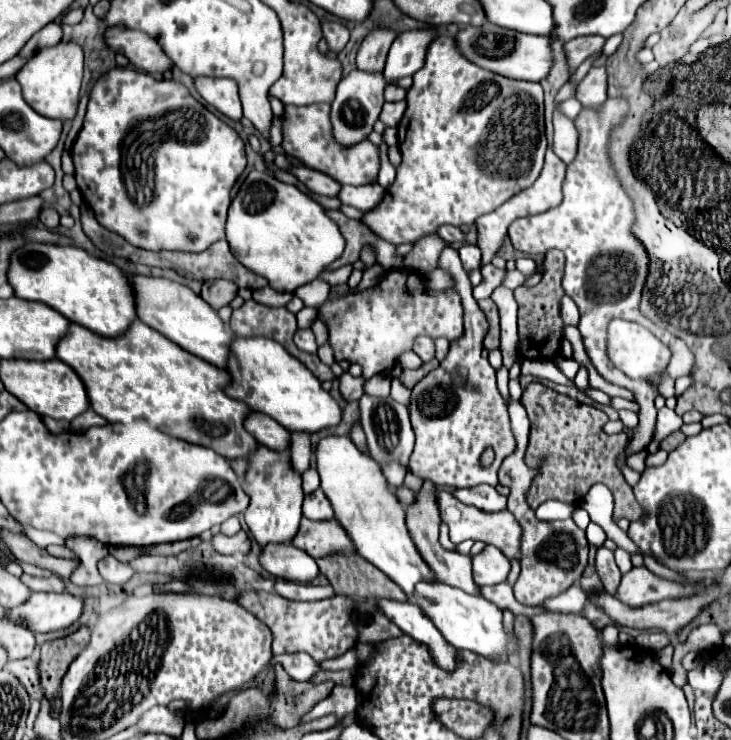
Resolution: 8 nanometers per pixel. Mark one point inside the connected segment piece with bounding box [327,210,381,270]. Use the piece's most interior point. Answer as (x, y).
(356, 233)

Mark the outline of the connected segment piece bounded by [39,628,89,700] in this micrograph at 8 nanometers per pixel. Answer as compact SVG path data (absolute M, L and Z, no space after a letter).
M81 628L73 632L71 636L65 636L53 642L45 642L41 646L39 680L41 680L41 688L47 700L53 700L53 696L59 694L61 678L65 676L75 656L87 646L87 642L89 642L89 628Z

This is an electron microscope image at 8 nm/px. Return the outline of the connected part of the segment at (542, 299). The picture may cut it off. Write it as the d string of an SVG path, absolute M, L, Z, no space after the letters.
M550 250L543 260L543 278L533 288L517 288L515 300L519 302L519 354L523 358L549 358L557 354L563 340L563 320L560 315L560 301L565 295L561 290L561 279L564 274L565 256L560 250Z

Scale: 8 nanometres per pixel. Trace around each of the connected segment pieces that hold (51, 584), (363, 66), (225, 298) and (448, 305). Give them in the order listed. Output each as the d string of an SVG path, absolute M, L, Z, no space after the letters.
M23 574L21 580L33 590L33 592L63 592L65 586L59 576L49 576L49 578L35 578L29 574Z
M387 28L373 30L361 44L357 52L357 68L363 72L383 72L385 58L389 52L391 42L395 40L395 34Z
M207 280L201 288L201 298L215 310L227 306L237 296L237 286L231 280Z
M411 270L387 272L377 286L365 292L351 292L345 298L325 302L319 314L329 326L329 342L333 346L335 360L361 364L365 378L389 372L399 354L411 350L413 338L419 334L453 340L463 332L459 296L453 290L427 290L423 278Z

